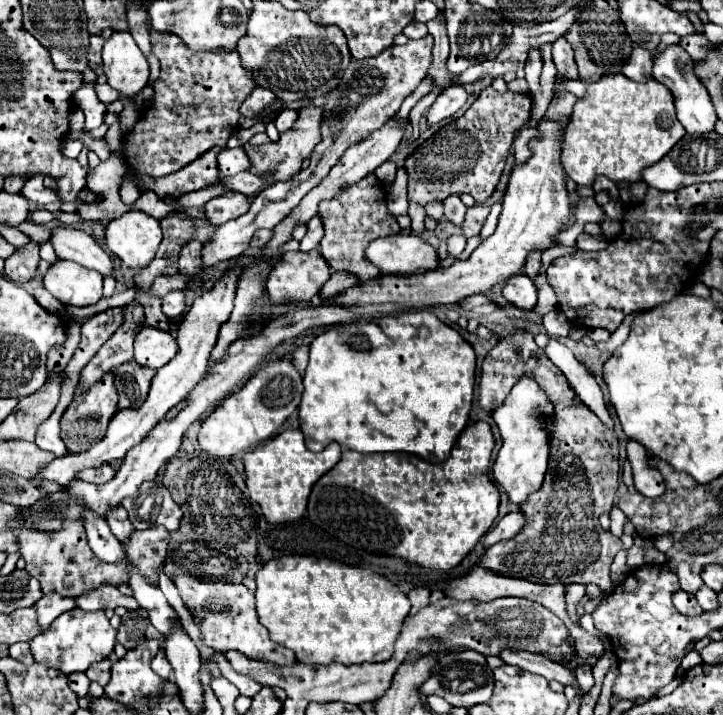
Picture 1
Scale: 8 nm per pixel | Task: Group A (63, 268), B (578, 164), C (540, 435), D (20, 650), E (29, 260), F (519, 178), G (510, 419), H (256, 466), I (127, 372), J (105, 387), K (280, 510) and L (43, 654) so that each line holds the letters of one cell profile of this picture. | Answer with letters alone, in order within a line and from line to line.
A
B
C G
D
E
F
H K
I
J
L

